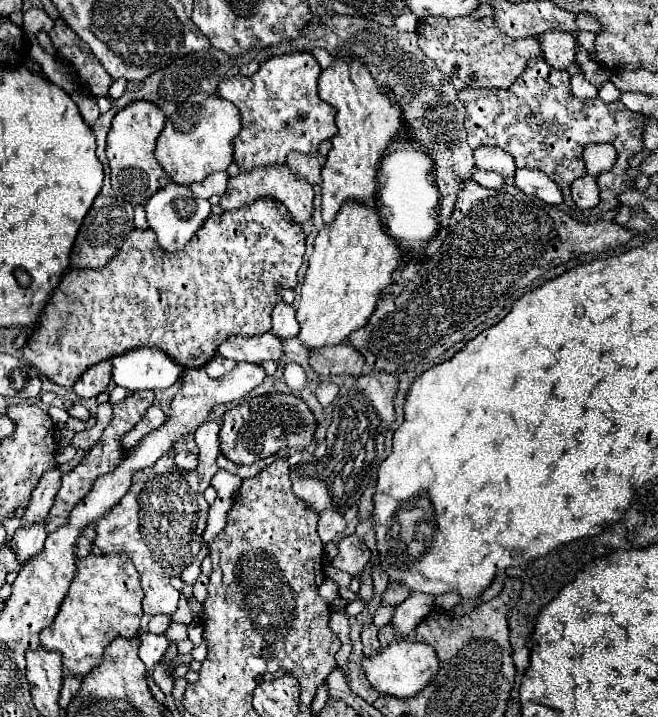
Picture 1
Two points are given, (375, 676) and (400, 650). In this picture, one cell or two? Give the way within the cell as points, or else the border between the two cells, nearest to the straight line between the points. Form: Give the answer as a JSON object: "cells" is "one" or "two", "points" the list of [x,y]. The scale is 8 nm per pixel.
{"cells":"one","points":[[387,664]]}

